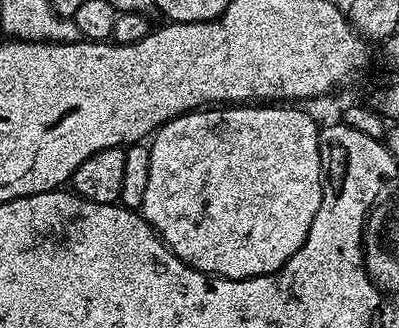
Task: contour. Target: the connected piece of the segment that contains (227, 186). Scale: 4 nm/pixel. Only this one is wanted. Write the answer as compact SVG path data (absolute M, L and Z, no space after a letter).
M241 103L236 107L206 107L204 109L194 109L191 113L184 113L178 117L172 117L165 125L161 126L156 133L152 134L151 144L149 145L149 154L151 155L151 176L147 183L147 191L143 195L143 203L139 210L145 222L154 229L165 241L165 246L171 250L179 259L183 259L183 263L190 265L192 269L197 269L200 273L207 273L210 277L226 277L227 279L247 279L248 277L263 277L267 273L274 273L276 269L281 269L287 263L287 259L291 259L291 255L295 255L295 251L299 251L299 247L303 247L303 243L307 239L307 235L311 231L311 223L315 219L315 211L319 211L321 206L321 187L323 178L321 175L321 144L319 143L319 125L313 122L313 117L309 113L304 113L301 107L278 107L273 103Z

